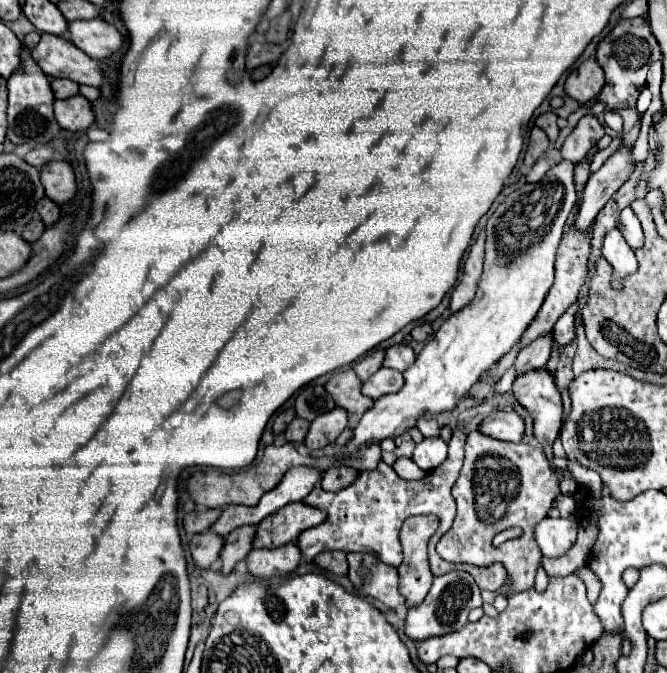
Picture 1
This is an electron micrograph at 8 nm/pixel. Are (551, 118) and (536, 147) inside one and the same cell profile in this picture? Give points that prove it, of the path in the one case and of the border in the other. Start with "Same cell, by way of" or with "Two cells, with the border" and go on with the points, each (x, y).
Two cells, with the border (536, 126), (539, 126), (543, 131), (545, 131), (552, 146)

